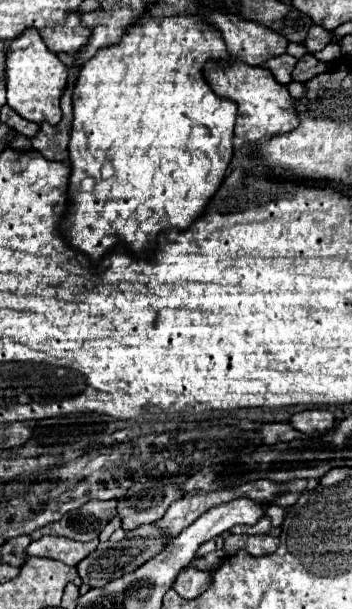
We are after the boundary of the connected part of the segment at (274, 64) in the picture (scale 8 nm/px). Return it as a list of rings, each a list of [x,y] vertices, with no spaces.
[[[282,54],[282,56],[278,56],[278,58],[276,58],[276,56],[270,58],[270,60],[264,62],[262,66],[268,68],[268,70],[274,74],[276,82],[288,84],[288,82],[290,82],[290,74],[292,74],[292,68],[294,68],[296,62],[298,62],[298,60],[292,58],[290,54]]]

